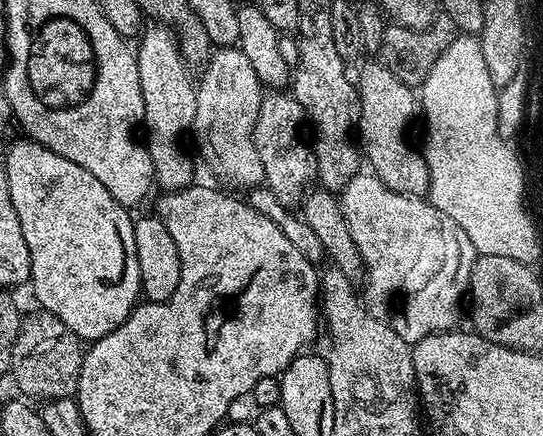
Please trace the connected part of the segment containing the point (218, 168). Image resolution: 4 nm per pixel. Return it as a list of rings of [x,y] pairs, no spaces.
[[[239,47],[218,48],[204,64],[203,72],[196,82],[197,106],[191,133],[197,136],[197,145],[215,176],[233,185],[258,186],[265,180],[253,138],[263,96],[261,81]]]

